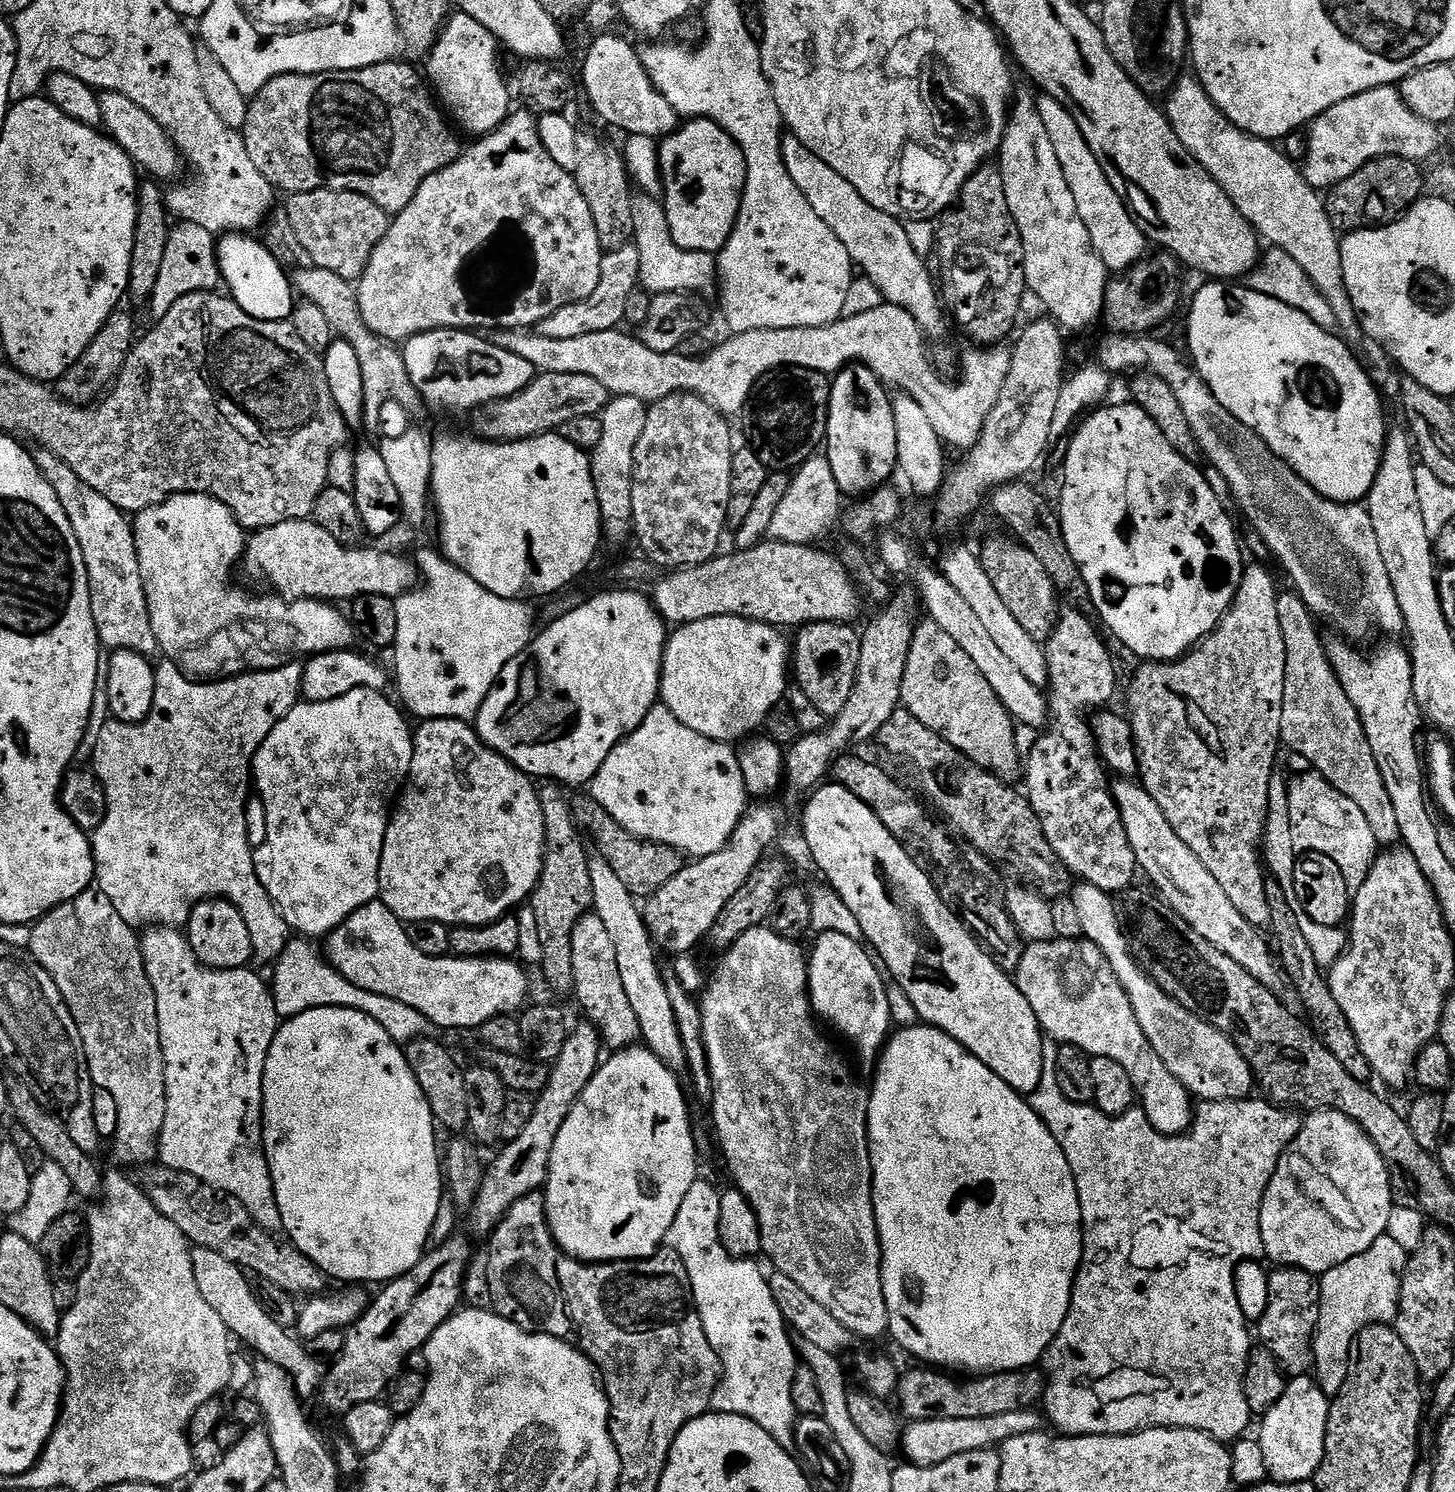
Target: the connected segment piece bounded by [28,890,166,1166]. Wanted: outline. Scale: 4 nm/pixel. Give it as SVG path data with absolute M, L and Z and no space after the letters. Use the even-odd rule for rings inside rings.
M89 890L70 902L59 904L53 912L48 912L31 925L28 948L46 974L54 978L78 1026L78 1034L82 1034L82 1046L86 1050L93 1085L110 1090L118 1106L118 1130L114 1137L117 1154L128 1164L144 1166L158 1156L162 1122L166 1122L166 1074L158 1034L158 1006L154 986L150 986L150 978L146 974L140 942L137 929L126 923L118 910L114 910L114 902L110 902L102 891Z

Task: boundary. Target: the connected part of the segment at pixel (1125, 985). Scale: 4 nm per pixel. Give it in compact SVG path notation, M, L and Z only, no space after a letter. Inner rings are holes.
M1083 882L1071 889L1070 899L1078 910L1083 939L1098 946L1106 962L1110 962L1118 982L1122 982L1122 990L1126 990L1130 1006L1134 1008L1134 1018L1138 1018L1138 1026L1142 1026L1142 1034L1146 1034L1150 1046L1154 1046L1154 1054L1162 1058L1166 1070L1170 1070L1170 1074L1186 1086L1188 1093L1201 1101L1251 1097L1254 1089L1252 1067L1231 1038L1218 1031L1203 1015L1192 1012L1162 991L1132 957L1128 940L1118 922L1115 899L1109 893L1098 890L1098 886Z

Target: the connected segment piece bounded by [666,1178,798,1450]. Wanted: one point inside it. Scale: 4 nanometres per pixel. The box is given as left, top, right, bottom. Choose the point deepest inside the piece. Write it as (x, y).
(733, 1298)

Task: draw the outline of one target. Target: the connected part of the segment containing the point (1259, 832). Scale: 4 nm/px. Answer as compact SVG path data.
M1249 563L1244 570L1244 576L1240 579L1240 585L1232 605L1222 619L1220 625L1205 636L1199 644L1184 653L1179 660L1167 662L1144 662L1141 668L1132 676L1128 684L1128 711L1126 717L1132 726L1133 742L1136 748L1136 756L1139 760L1138 776L1142 781L1142 787L1148 791L1150 798L1162 806L1162 814L1166 814L1166 822L1174 826L1174 834L1198 854L1198 862L1214 874L1218 886L1226 893L1226 898L1258 930L1269 927L1270 909L1266 904L1264 883L1266 881L1266 869L1262 863L1262 841L1264 838L1264 821L1267 810L1267 796L1270 793L1269 784L1271 774L1277 767L1276 747L1281 747L1280 727L1282 726L1282 694L1284 693L1284 679L1286 678L1286 642L1282 638L1282 626L1278 626L1278 587L1276 580L1260 564Z

